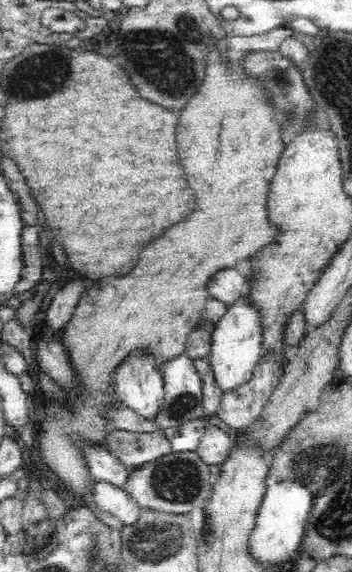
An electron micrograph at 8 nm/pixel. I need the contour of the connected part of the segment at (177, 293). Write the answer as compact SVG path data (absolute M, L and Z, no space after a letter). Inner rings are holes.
M209 42L211 50L207 57L207 74L203 86L199 86L199 94L191 98L187 104L187 110L181 112L179 118L179 160L183 162L185 174L189 176L187 182L195 190L195 200L199 200L195 212L191 212L183 222L177 226L171 226L163 236L155 238L151 244L147 244L141 250L139 262L135 270L131 270L127 276L121 278L101 278L83 292L79 304L75 306L75 313L67 325L63 328L63 336L59 346L65 344L69 350L71 362L85 386L85 396L81 400L71 398L71 406L55 404L55 414L47 416L41 428L39 448L41 456L49 464L49 468L61 478L61 482L67 486L67 492L73 498L81 498L91 486L95 486L97 478L90 473L90 464L86 458L86 452L82 446L97 446L97 449L107 449L107 430L111 428L101 414L105 412L103 406L107 402L115 402L120 398L116 377L118 376L117 364L121 364L133 350L145 348L147 354L157 369L165 363L185 353L184 347L188 335L198 329L202 310L209 299L205 288L211 280L211 274L223 270L223 266L235 266L239 260L251 258L259 246L267 246L271 238L275 238L275 230L267 226L267 190L271 184L271 178L275 174L275 166L279 162L279 156L285 150L286 144L281 139L281 128L275 113L268 104L263 106L263 98L259 98L260 82L247 82L239 84L237 80L245 80L243 70L239 70L239 64L227 64L229 60L224 55L225 50L218 47L215 42Z

